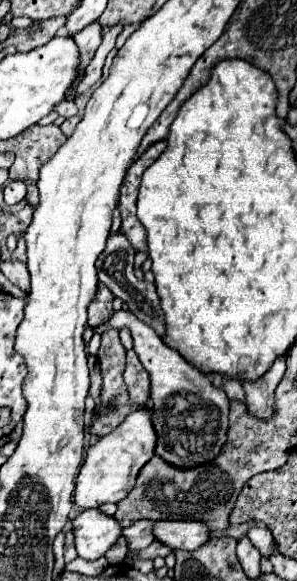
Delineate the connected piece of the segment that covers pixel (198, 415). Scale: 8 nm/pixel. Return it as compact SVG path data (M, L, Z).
M117 310L109 322L95 329L102 334L105 330L123 330L127 328L135 342L135 352L151 376L151 400L153 400L153 426L157 430L157 448L155 452L173 462L173 466L197 466L211 462L221 446L227 440L229 426L229 398L227 394L213 386L207 376L193 368L177 350L169 348L157 332L141 322L129 310Z

